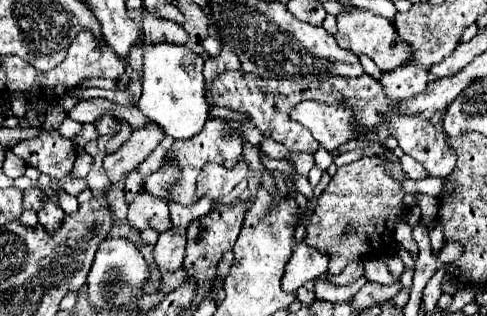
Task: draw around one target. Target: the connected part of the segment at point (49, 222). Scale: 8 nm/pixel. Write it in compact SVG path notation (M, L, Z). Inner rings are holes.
M46 198L46 200L42 202L40 210L38 210L38 222L44 224L44 228L50 228L50 232L52 232L52 228L58 228L60 216L64 216L62 208L60 208L54 200Z

